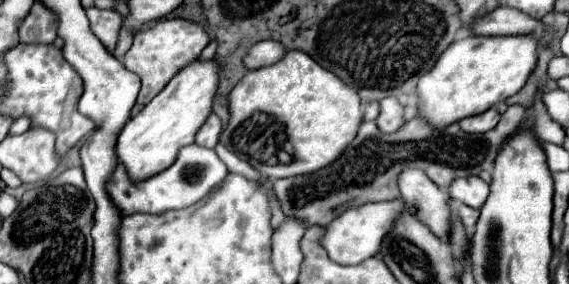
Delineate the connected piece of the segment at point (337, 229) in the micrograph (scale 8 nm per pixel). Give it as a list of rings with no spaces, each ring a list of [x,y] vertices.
[[[395,199],[395,201],[385,201],[385,203],[375,203],[375,205],[361,205],[355,209],[347,209],[347,213],[341,213],[339,217],[335,217],[335,221],[331,221],[325,227],[325,233],[321,237],[321,245],[327,249],[329,257],[335,263],[341,265],[357,265],[369,257],[373,257],[379,251],[379,245],[383,241],[383,237],[389,233],[395,217],[401,211],[403,201]]]

